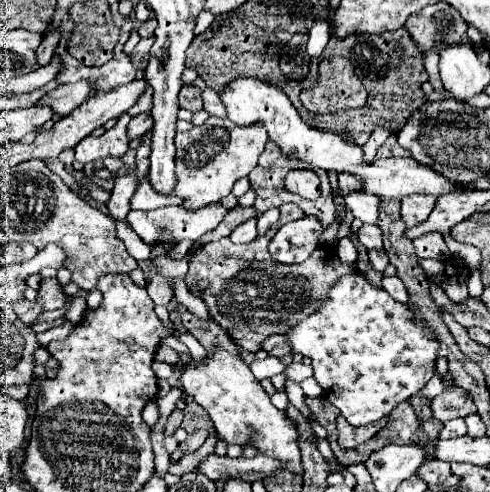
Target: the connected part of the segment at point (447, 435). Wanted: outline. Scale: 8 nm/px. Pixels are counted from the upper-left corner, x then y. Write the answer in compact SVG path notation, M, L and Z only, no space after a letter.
M451 419L445 423L439 439L451 439L451 437L463 437L467 435L467 425L463 419Z

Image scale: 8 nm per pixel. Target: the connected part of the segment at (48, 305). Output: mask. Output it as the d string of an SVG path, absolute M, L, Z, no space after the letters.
M41 279L37 301L41 303L41 307L45 307L45 311L61 309L65 305L65 295L61 291L59 281L57 279Z

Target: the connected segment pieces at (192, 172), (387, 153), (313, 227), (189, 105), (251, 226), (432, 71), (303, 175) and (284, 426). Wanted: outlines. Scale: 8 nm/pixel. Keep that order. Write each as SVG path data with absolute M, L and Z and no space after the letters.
M209 117L201 127L193 127L191 131L177 133L175 145L177 145L177 187L173 195L179 195L187 199L183 207L187 209L199 209L211 203L219 203L223 197L227 197L235 185L237 179L249 175L259 155L265 149L265 143L269 141L269 135L261 123L253 123L253 127L237 127L229 119Z
M391 135L389 139L387 139L387 143L379 149L379 153L377 153L377 157L405 157L405 155L409 155L409 151L405 151L399 143L397 143L397 137L395 135Z
M315 217L291 221L275 233L275 237L269 243L269 253L277 263L303 263L319 247L317 241L321 233L321 223Z
M185 87L179 91L179 105L191 113L197 113L203 109L201 103L201 91L197 87Z
M249 219L249 221L241 223L239 227L233 229L233 233L229 235L229 239L231 239L233 243L251 243L251 241L257 237L255 223L257 223L257 219Z
M435 51L423 53L423 65L425 65L425 71L427 71L427 75L429 75L429 83L435 87L435 91L441 93L441 91L445 91L445 89L443 89L441 77L439 77L437 63L439 63L439 53L435 53Z
M309 169L289 171L287 177L285 177L283 187L289 193L297 193L297 195L301 195L305 199L317 199L319 197L319 177Z
M215 349L213 355L207 357L205 365L189 365L183 369L181 383L185 395L191 395L211 417L215 423L217 435L227 445L251 445L261 455L273 457L281 463L281 469L303 475L301 455L297 445L297 429L287 419L285 411L279 411L269 395L263 391L259 381L253 377L251 369L243 363L243 359L233 357L225 349Z

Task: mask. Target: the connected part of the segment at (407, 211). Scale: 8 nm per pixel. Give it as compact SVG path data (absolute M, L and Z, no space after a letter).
M407 195L401 199L401 219L407 227L415 227L417 223L423 223L429 213L435 207L437 197L433 195Z

